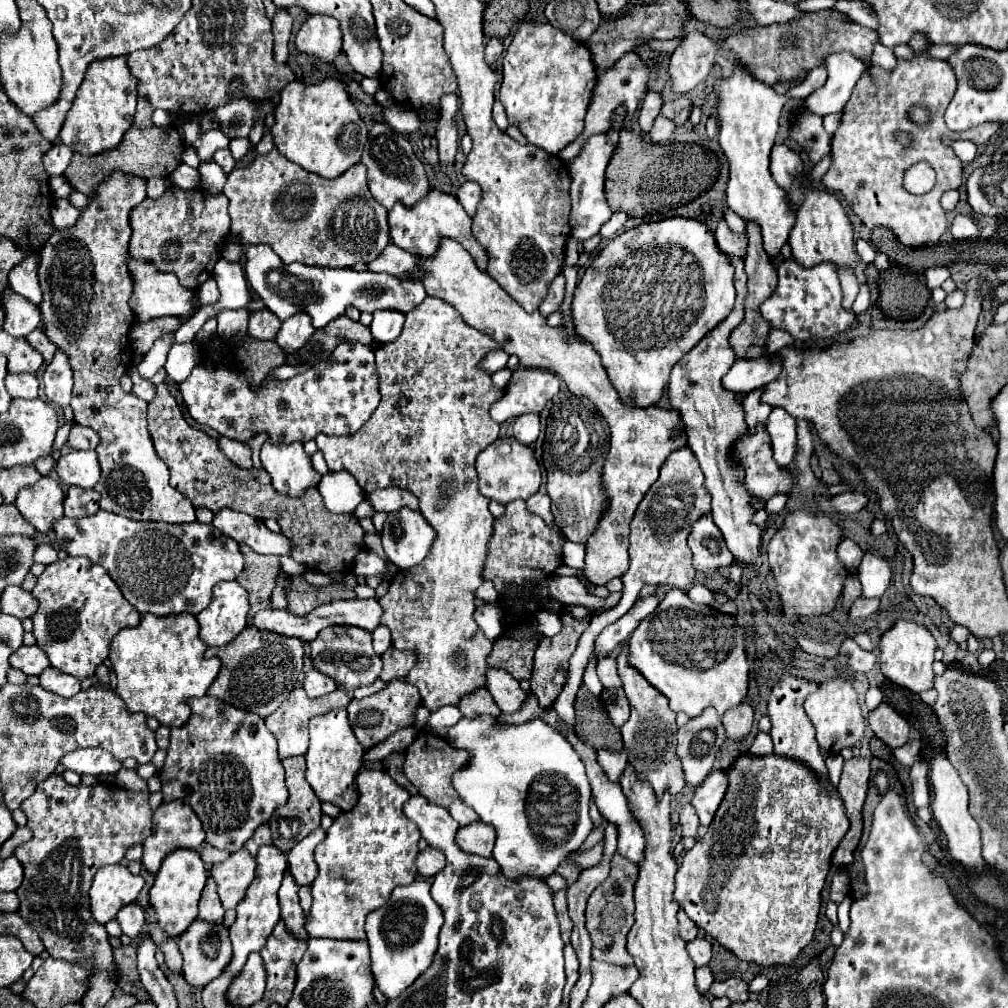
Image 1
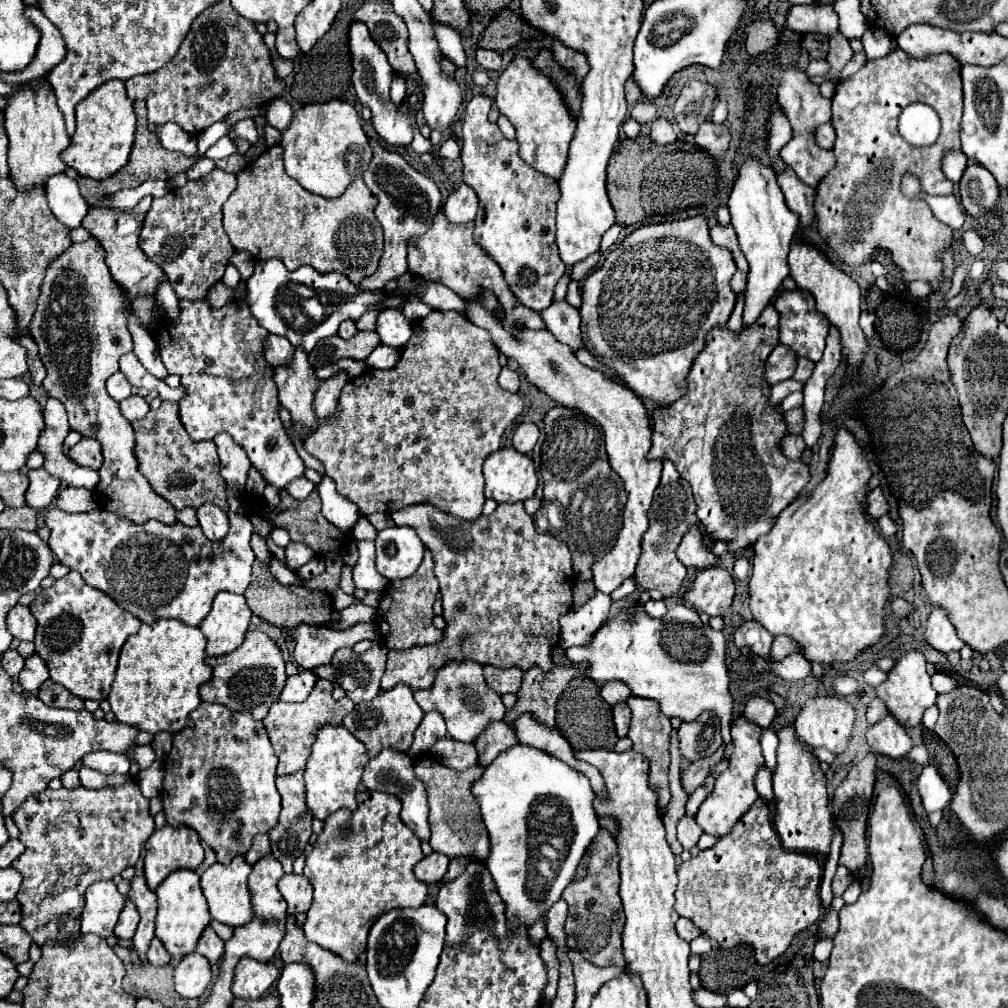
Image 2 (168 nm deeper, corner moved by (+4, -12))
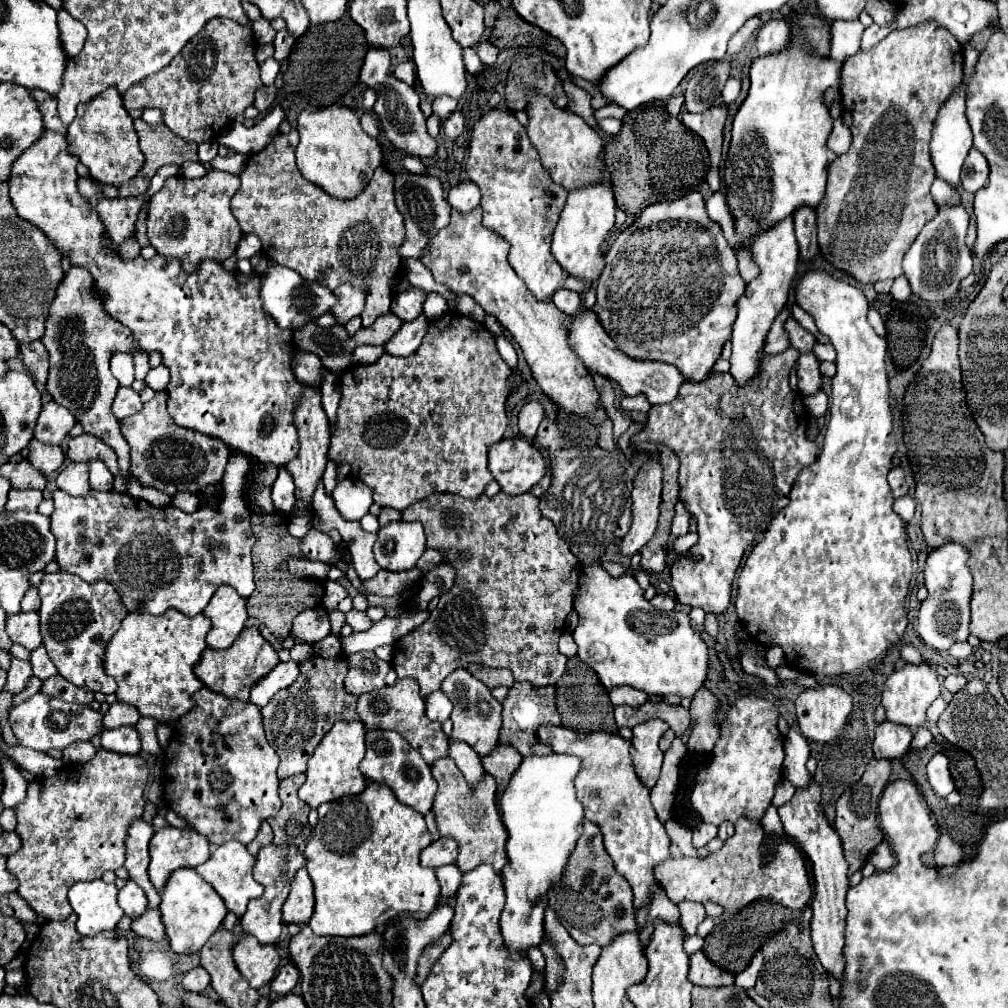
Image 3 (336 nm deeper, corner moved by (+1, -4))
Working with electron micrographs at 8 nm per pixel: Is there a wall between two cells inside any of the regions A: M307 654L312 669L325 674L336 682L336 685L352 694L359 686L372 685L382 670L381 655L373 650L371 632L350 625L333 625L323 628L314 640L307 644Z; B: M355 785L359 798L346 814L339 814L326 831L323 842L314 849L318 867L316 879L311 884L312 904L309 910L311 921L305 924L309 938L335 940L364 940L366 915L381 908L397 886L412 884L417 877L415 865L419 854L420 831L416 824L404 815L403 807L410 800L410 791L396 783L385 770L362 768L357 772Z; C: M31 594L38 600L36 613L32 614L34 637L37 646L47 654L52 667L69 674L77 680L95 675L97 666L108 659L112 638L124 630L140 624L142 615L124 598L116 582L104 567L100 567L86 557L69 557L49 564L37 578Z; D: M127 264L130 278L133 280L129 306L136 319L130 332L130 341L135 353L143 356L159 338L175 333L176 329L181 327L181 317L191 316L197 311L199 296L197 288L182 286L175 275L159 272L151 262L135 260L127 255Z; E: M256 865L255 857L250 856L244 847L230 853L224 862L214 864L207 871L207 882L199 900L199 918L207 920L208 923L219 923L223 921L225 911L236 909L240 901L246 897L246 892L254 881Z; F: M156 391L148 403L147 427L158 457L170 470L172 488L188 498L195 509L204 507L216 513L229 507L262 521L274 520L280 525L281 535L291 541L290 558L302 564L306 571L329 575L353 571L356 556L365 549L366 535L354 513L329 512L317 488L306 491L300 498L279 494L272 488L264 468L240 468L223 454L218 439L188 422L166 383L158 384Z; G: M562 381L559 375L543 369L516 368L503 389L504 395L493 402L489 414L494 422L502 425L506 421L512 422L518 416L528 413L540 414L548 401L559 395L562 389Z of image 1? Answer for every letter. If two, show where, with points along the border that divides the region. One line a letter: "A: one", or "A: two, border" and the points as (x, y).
A: one
B: one
C: one
D: two, border (179, 318), (168, 315), (156, 317), (147, 322), (136, 320)
E: two, border (211, 869), (210, 873), (217, 887), (217, 895), (221, 906), (225, 910)
F: one
G: one

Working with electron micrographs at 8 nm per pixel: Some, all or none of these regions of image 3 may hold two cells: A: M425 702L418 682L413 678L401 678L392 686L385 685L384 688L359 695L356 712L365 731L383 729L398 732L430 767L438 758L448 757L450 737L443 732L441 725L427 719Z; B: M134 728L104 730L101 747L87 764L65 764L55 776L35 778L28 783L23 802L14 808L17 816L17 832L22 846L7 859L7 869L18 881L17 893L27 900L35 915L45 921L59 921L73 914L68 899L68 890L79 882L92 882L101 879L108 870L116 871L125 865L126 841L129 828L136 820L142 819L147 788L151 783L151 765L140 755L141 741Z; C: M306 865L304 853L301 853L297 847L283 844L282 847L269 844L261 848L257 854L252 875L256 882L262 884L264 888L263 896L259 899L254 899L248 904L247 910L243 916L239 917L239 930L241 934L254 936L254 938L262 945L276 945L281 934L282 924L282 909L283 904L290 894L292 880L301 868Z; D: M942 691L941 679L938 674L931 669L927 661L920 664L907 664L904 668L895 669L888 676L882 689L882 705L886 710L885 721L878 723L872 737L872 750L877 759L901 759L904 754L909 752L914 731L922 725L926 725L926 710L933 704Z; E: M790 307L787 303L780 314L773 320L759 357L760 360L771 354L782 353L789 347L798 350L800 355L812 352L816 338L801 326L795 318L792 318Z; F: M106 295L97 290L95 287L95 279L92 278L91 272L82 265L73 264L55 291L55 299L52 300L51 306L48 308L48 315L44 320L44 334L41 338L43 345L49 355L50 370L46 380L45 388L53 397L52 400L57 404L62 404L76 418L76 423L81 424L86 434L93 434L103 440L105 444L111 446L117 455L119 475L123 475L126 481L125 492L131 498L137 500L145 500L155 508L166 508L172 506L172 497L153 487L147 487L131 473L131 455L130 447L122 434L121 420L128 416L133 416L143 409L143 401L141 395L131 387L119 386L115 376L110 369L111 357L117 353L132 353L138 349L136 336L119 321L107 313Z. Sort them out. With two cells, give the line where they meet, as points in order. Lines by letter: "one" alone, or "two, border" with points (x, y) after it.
A: one
B: two, border (99, 747), (118, 754), (139, 754)
C: one
D: two, border (885, 719), (906, 725), (912, 732)
E: two, border (791, 317), (783, 326), (790, 346)
F: two, border (119, 386), (111, 404), (111, 411), (120, 420)

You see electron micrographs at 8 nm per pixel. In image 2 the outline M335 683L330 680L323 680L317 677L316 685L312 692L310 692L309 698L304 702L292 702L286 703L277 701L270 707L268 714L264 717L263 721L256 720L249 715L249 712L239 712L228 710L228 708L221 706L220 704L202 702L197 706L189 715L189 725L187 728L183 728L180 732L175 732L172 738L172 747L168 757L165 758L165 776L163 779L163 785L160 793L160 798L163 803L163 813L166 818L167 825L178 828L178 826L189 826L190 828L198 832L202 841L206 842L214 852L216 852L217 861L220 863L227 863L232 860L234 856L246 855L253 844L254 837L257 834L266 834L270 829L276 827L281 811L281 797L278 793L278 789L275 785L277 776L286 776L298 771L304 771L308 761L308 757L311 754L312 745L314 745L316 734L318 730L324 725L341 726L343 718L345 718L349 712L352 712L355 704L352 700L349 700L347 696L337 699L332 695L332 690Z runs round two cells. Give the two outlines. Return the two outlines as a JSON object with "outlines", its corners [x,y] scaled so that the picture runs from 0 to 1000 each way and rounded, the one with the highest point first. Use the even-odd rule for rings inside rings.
{"outlines":[[[[314,672],[313,680],[302,696],[275,695],[261,713],[270,743],[276,752],[275,770],[302,765],[315,724],[321,719],[338,720],[340,712],[349,706],[352,698],[344,690],[334,693],[329,689],[332,678]]],[[[201,695],[188,706],[187,721],[172,728],[171,741],[167,751],[165,751],[163,755],[164,770],[159,792],[162,797],[162,807],[166,818],[172,819],[172,821],[188,819],[194,823],[199,833],[204,835],[204,837],[214,845],[215,854],[218,854],[218,856],[225,856],[225,854],[230,853],[232,849],[244,848],[255,827],[264,827],[276,817],[279,805],[279,791],[273,779],[276,757],[276,752],[274,751],[274,747],[272,747],[272,743],[270,743],[270,737],[266,732],[261,715],[252,713],[250,709],[247,709],[247,706],[230,705],[218,698]]]]}

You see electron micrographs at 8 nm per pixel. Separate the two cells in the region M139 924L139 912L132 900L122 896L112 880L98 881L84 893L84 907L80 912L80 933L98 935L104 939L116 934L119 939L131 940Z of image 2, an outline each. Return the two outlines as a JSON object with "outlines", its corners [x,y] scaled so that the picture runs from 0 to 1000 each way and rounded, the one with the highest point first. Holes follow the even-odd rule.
{"outlines":[[[[111,873],[97,874],[88,879],[79,905],[79,926],[103,932],[111,929],[125,893]]],[[[126,892],[119,905],[119,910],[113,920],[113,926],[118,932],[130,933],[138,917],[138,905],[131,893]]]]}

